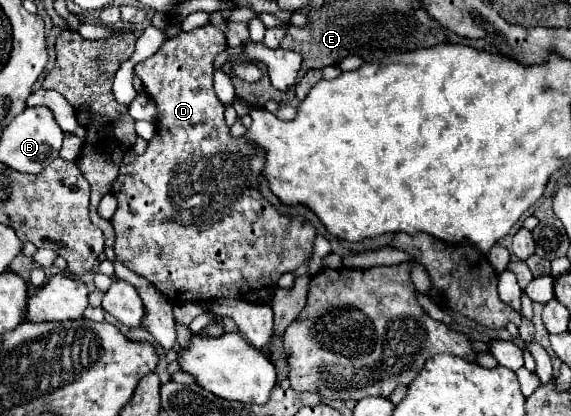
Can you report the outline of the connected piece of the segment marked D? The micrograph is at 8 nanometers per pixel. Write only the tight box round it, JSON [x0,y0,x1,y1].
[112,25,314,303]

